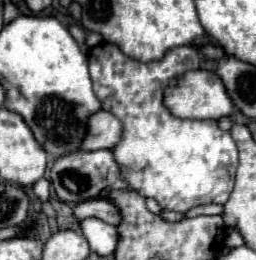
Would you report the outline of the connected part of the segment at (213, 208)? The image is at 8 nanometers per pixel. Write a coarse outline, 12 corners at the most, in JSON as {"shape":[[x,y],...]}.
{"shape":[[201,205],[191,209],[187,215],[219,215],[221,205]]}

